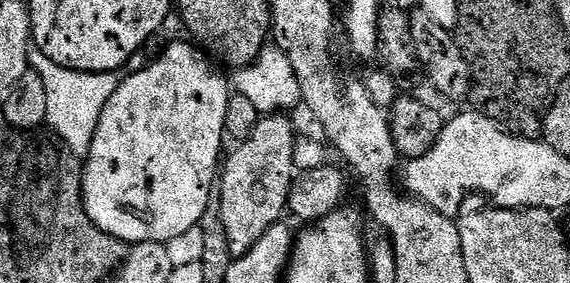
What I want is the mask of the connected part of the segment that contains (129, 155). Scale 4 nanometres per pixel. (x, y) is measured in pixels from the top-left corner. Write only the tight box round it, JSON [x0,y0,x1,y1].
[83,44,232,246]

